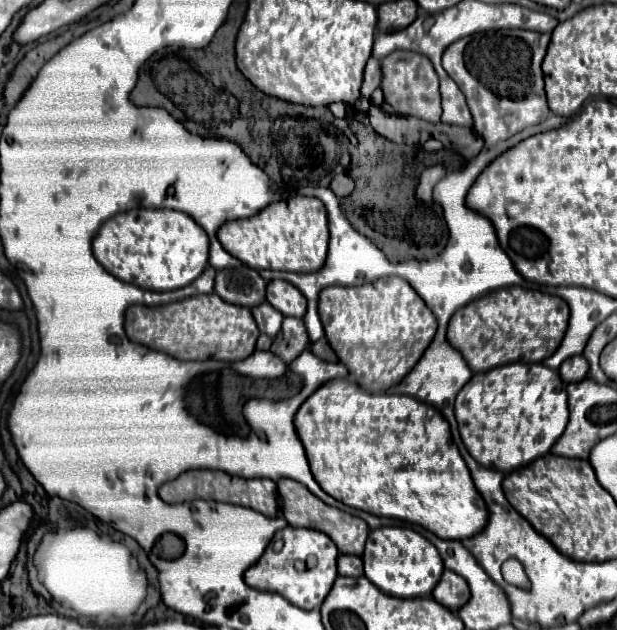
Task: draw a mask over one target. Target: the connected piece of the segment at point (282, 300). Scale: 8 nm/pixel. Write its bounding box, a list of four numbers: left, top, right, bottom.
[267,279,307,317]

